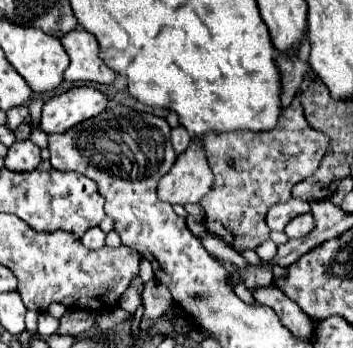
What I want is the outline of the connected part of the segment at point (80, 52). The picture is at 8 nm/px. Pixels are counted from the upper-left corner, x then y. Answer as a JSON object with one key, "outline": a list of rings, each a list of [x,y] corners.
{"outline":[[[75,29],[61,37],[61,45],[65,47],[71,63],[65,69],[65,81],[95,81],[95,83],[111,83],[117,73],[113,73],[103,59],[99,57],[99,43],[89,31]]]}

